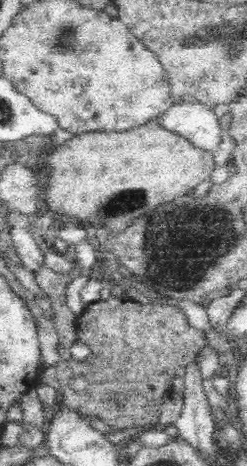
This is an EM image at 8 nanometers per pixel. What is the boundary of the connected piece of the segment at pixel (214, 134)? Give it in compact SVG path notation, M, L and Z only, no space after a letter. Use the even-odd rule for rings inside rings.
M186 98L180 104L176 102L168 112L164 112L160 124L188 138L198 148L212 152L218 149L223 133L213 108L204 106L198 100L186 100Z

